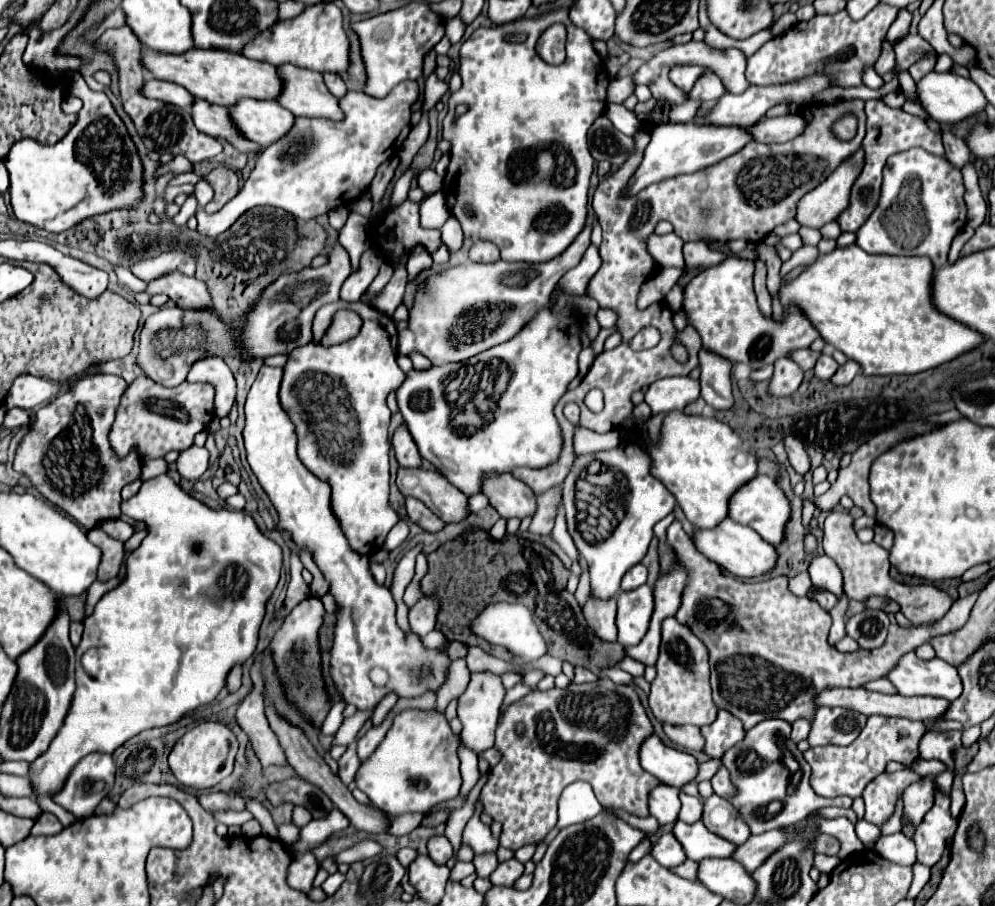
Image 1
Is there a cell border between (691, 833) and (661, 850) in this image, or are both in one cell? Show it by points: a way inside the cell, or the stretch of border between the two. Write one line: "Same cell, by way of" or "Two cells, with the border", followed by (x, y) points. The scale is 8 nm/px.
Two cells, with the border (672, 832), (685, 849), (688, 859)

